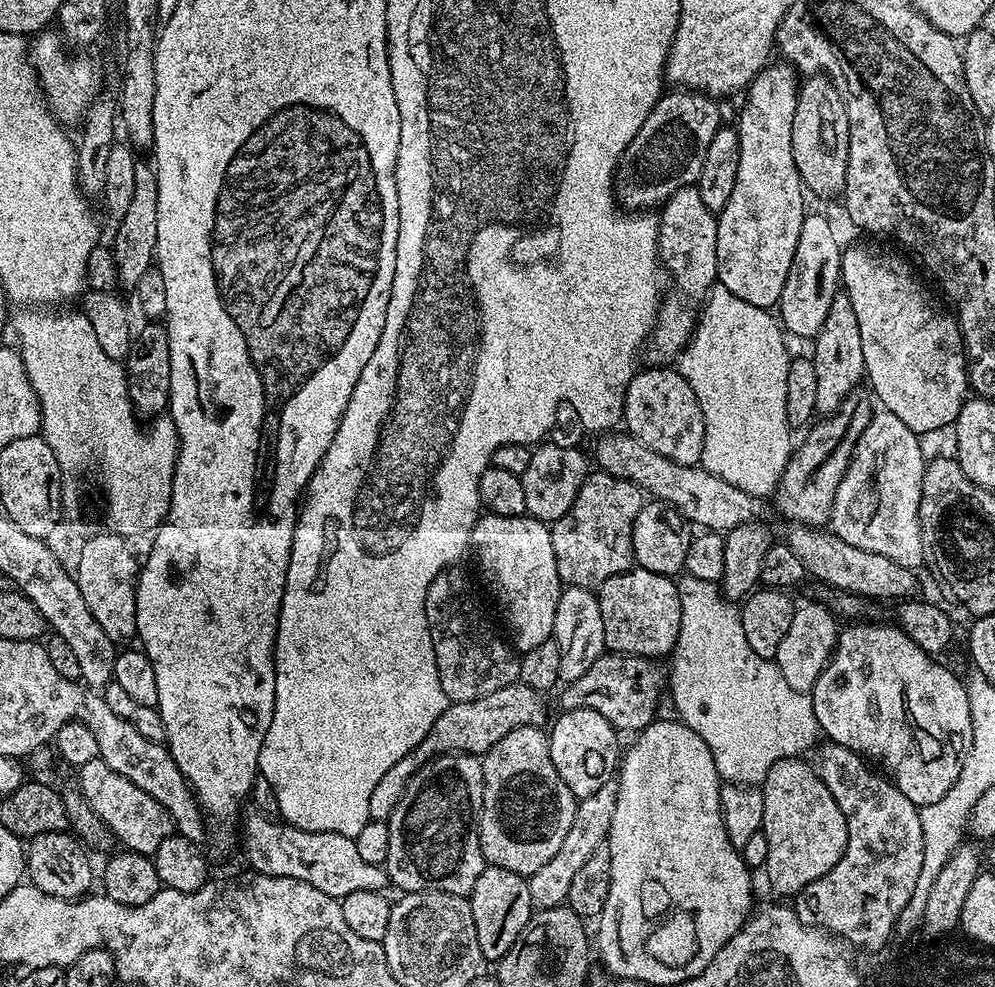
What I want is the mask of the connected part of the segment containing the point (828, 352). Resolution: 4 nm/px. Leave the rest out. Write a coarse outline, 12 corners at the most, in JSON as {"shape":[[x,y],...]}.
{"shape":[[837,292],[810,351],[816,411],[839,410],[866,376],[857,301]]}

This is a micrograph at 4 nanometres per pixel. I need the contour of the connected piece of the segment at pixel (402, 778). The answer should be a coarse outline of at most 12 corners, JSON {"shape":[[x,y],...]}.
{"shape":[[517,682],[449,703],[420,745],[370,794],[387,821],[433,756],[480,758],[510,730],[544,728],[545,693]]}

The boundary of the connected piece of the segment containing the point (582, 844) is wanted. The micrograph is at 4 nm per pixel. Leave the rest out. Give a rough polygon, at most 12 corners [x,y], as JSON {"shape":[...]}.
{"shape":[[616,784],[577,803],[546,866],[527,877],[533,909],[558,908],[607,841]]}

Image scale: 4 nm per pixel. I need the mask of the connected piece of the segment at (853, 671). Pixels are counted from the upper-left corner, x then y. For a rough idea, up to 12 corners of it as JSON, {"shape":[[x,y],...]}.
{"shape":[[849,623],[810,693],[831,743],[918,806],[972,745],[965,681]]}

